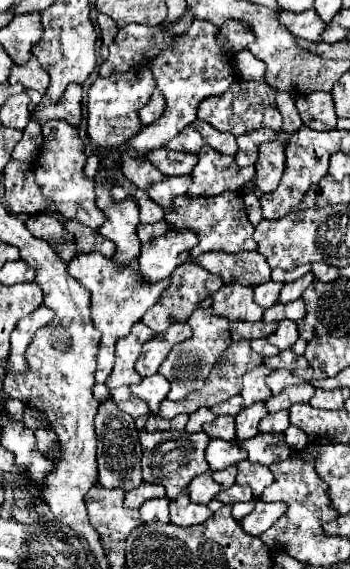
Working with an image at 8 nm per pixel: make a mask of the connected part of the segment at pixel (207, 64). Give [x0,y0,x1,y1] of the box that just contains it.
[121,19,235,161]

